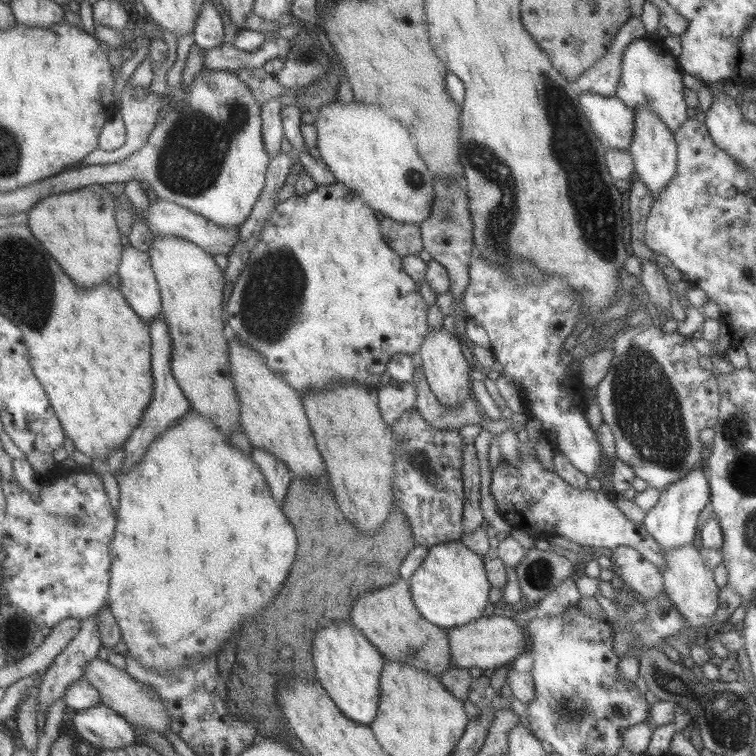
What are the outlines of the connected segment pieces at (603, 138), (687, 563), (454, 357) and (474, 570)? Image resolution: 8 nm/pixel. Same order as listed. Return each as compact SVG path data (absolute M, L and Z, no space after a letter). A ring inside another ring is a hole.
M584 92L579 104L594 136L606 150L628 150L633 135L633 112L615 96Z
M692 544L666 550L664 552L664 572L662 573L662 582L665 586L665 593L675 610L683 615L686 620L687 630L690 629L697 633L699 640L706 637L706 629L703 625L709 623L711 616L717 608L718 588L713 581L713 570L709 564L700 556L699 550Z
M443 327L435 329L435 331L428 331L417 355L422 361L423 375L425 375L427 385L430 386L430 391L443 407L453 408L455 405L459 405L459 401L470 396L472 392L471 365L467 363L465 356L461 353L459 339L454 334Z
M460 540L435 544L408 580L409 592L420 616L444 631L483 616L490 584L484 561Z

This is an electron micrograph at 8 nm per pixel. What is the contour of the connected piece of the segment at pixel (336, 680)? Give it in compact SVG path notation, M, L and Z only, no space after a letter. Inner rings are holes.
M327 621L326 624L316 630L312 640L311 654L312 661L314 662L315 677L321 683L321 687L325 689L325 692L331 697L335 705L337 705L339 711L347 718L359 724L371 724L377 712L379 702L379 675L381 675L380 670L383 669L384 661L381 653L349 621Z

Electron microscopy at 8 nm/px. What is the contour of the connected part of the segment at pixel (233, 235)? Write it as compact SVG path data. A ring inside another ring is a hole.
M124 196L123 199L114 197L113 203L115 203L115 210L117 210L117 207L127 207L127 211L131 211L131 218L133 218L133 220L145 221L145 225L149 227L149 231L151 231L153 237L161 235L179 236L182 239L191 241L191 243L199 246L199 248L203 249L211 256L214 256L215 254L227 256L230 253L231 248L239 242L238 227L217 225L206 218L203 218L203 216L199 216L198 214L195 214L195 212L187 210L187 208L169 202L169 200L163 198L155 196L155 200L151 200L151 204L147 206L147 210L145 210L143 214L139 214L139 210L135 210L135 207L131 204L131 200L129 200L127 196Z

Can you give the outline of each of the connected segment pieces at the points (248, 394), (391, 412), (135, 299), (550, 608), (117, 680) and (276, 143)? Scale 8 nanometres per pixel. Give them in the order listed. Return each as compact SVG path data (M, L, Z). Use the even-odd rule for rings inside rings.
M228 335L228 344L229 370L233 388L239 398L241 427L251 446L267 451L283 461L292 472L292 478L315 481L326 473L326 466L317 450L301 396L263 363L263 357L255 349L241 343L233 335Z
M391 383L378 389L377 408L388 426L397 420L401 413L411 409L416 400L416 390L411 383Z
M131 245L122 249L116 273L120 281L118 290L123 297L125 297L129 307L133 309L133 312L135 312L139 318L147 322L147 324L151 323L151 321L160 314L161 299L158 285L148 260L148 254L133 248Z
M571 576L564 578L555 589L537 602L537 607L546 616L557 616L567 608L576 608L580 594Z
M95 657L89 661L83 669L83 678L99 692L101 703L117 712L121 718L127 720L131 724L131 728L135 725L137 729L149 729L160 735L169 731L169 714L167 714L165 706L161 704L157 692L153 691L151 686L146 686L143 682L130 678L127 672L115 668L104 657L101 659Z
M273 97L260 106L261 135L269 160L280 154L280 143L284 138L281 126L281 107L279 99Z

